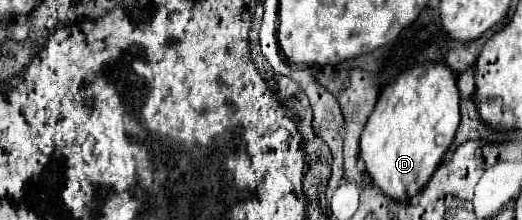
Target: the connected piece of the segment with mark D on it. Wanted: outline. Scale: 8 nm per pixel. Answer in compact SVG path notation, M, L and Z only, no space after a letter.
M421 65L401 73L383 89L361 133L361 159L367 175L393 201L415 197L439 167L457 127L459 91L447 65Z

